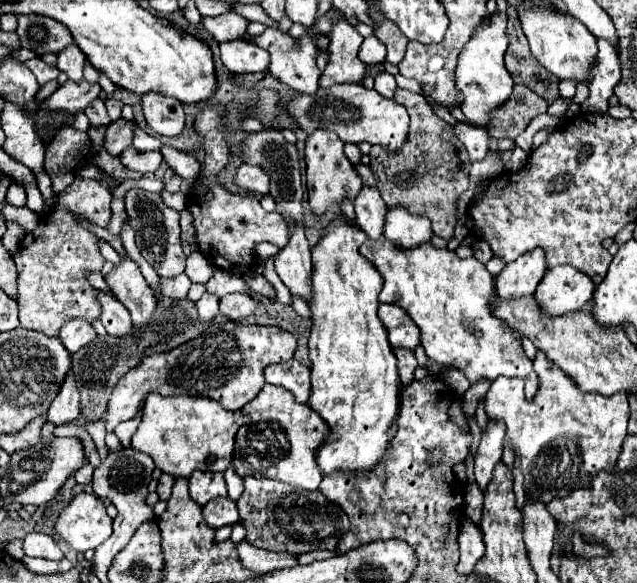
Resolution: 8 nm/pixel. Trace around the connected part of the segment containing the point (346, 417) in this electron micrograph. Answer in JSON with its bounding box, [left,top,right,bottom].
[308,216,402,474]

